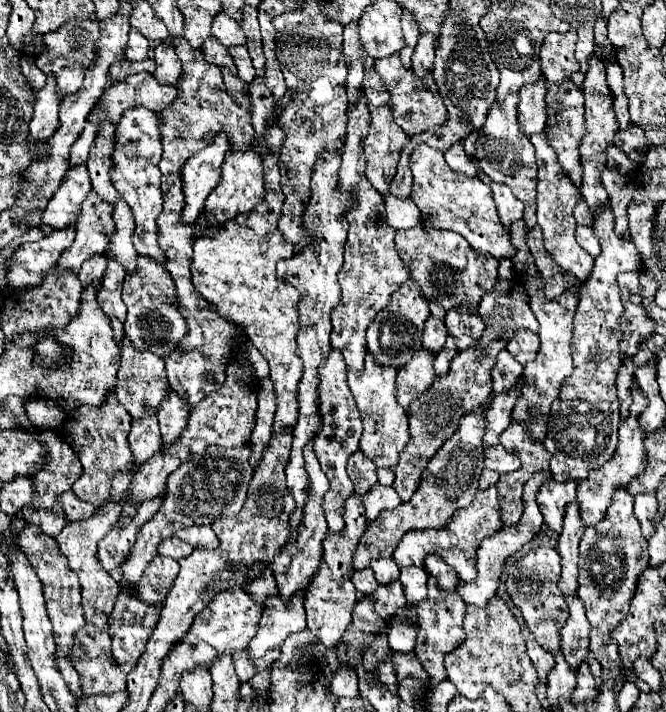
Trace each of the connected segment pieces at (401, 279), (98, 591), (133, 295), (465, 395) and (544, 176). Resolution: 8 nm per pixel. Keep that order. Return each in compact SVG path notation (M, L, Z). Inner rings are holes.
M362 96L362 102L358 102L358 106L350 106L348 118L350 122L348 122L346 142L342 150L338 190L354 198L352 198L352 206L344 210L344 220L350 224L350 228L348 228L348 240L344 248L344 264L338 272L342 298L332 314L330 344L334 350L338 350L344 356L346 368L362 370L364 358L366 358L364 334L368 324L374 320L376 312L380 312L390 302L390 294L396 292L408 280L410 274L406 266L402 266L402 260L398 258L398 252L394 248L396 230L386 222L384 198L370 186L370 182L366 182L366 176L364 176L366 166L364 166L364 154L362 154L362 138L368 134L368 126L370 126L370 116L366 110L364 96Z
M120 476L114 478L114 486L112 486L112 494L110 500L96 508L94 518L88 518L86 522L70 522L68 526L62 528L62 532L56 536L56 542L60 546L60 552L66 556L70 570L76 572L78 580L80 580L80 594L82 594L82 610L84 610L84 620L86 624L92 624L100 630L108 628L108 614L114 608L114 598L118 596L118 584L114 582L114 578L102 570L98 566L96 560L96 546L98 542L114 528L114 510L106 510L106 506L110 506L110 502L114 502L114 498L122 498L122 494L126 494L126 486L130 484L130 476ZM98 510L106 510L106 514L98 514Z
M140 256L134 274L126 274L124 292L122 292L124 304L128 306L124 332L136 350L140 352L150 350L152 354L166 358L172 350L178 348L178 344L188 332L188 326L182 314L178 314L178 304L174 296L176 296L176 286L168 270L162 264L150 262L150 258Z
M494 342L494 346L488 346L484 350L488 354L488 358L482 356L482 350L478 350L478 346L458 352L450 366L450 372L442 378L436 378L436 382L430 386L430 390L426 390L426 394L422 394L422 398L416 398L410 404L410 414L408 414L410 440L404 446L404 450L400 452L398 464L394 466L394 474L396 474L394 490L398 492L402 502L410 500L410 496L416 492L416 488L422 482L422 472L426 470L426 464L430 462L434 452L442 446L442 442L446 442L446 438L450 438L450 434L454 434L462 414L468 414L474 406L480 406L486 402L488 394L492 392L490 370L494 366L496 354L504 346L506 346L506 342Z
M532 134L530 142L536 148L536 160L538 160L538 226L542 228L544 246L550 258L562 268L566 274L574 276L578 284L584 284L592 272L594 258L585 250L578 250L579 246L575 239L576 221L573 209L581 199L580 190L574 182L566 178L566 172L558 166L558 160L554 158L554 150L550 150L544 134Z

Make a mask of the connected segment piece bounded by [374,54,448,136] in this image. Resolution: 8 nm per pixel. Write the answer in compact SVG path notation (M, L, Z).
M392 54L388 58L378 58L374 62L374 70L384 80L390 92L390 106L394 112L394 120L406 134L414 136L428 130L430 126L444 126L448 122L448 110L442 102L442 96L432 78L432 72L428 72L426 76L418 76L412 68L402 66L398 54Z

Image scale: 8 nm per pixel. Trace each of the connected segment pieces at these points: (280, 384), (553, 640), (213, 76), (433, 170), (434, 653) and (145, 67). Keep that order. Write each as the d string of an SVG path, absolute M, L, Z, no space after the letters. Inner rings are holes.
M234 220L226 222L226 230L218 238L196 238L194 242L194 260L192 260L192 284L194 288L214 306L218 314L230 318L234 324L244 324L248 338L254 346L264 354L270 364L270 380L274 382L276 392L276 416L274 416L274 434L282 434L286 428L294 430L298 424L298 382L302 378L302 358L298 354L298 290L294 286L278 280L276 262L282 258L290 258L294 254L294 246L282 234L274 234L274 238L258 238L250 228L238 226Z
M538 546L530 550L520 560L508 562L504 568L506 590L512 602L520 608L528 628L532 630L536 642L556 654L558 652L558 630L564 626L568 618L568 604L558 590L558 574L560 574L560 554L550 546Z
M184 36L174 38L174 48L182 62L182 82L178 84L178 88L180 88L178 98L166 110L162 110L162 128L160 128L162 146L164 146L164 154L160 160L162 174L180 172L186 158L190 158L198 150L206 148L218 130L226 130L226 134L230 134L232 150L238 150L238 146L246 146L246 142L250 142L254 138L250 112L242 110L226 94L226 86L222 82L220 68L216 64L206 62L204 52L200 48L198 50L192 48Z
M426 144L414 148L410 156L410 170L414 174L410 198L420 208L424 226L458 232L470 242L470 246L478 254L490 254L498 260L514 254L516 248L512 246L510 236L498 218L492 190L488 184L478 180L478 176L466 178L456 174L454 170L450 170L450 166L446 166L444 154Z
M434 576L428 578L428 599L417 604L418 608L418 638L416 638L416 656L430 674L430 680L436 684L446 678L444 670L444 654L456 650L466 634L462 628L462 618L464 618L464 602L458 596L456 590L444 592L440 590L438 582L434 582Z
M146 58L144 62L118 62L116 66L110 66L110 78L114 78L116 82L126 80L126 76L136 74L136 72L152 72L154 70L154 60Z

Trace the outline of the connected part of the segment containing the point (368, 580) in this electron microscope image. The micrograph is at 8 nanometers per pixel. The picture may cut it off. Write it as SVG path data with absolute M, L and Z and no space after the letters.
M364 568L352 574L352 582L360 594L372 594L378 588L378 582L374 578L372 568Z

